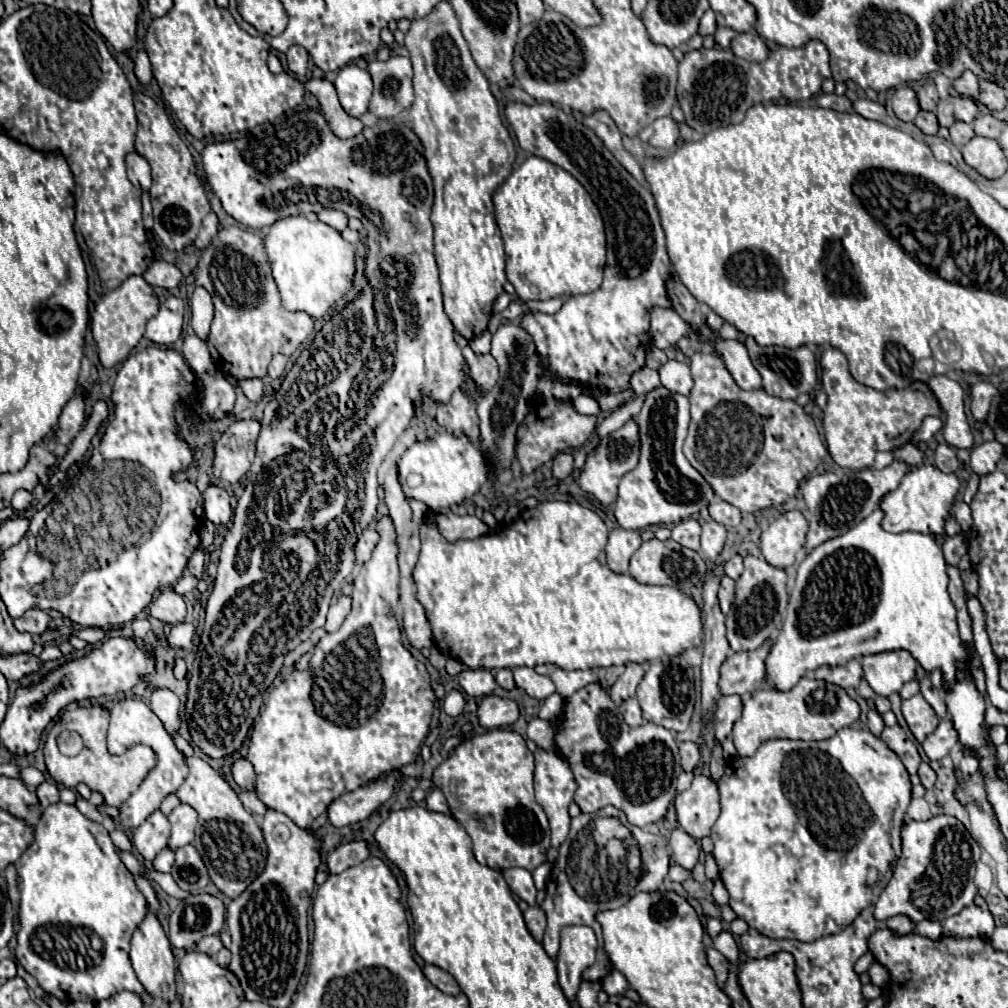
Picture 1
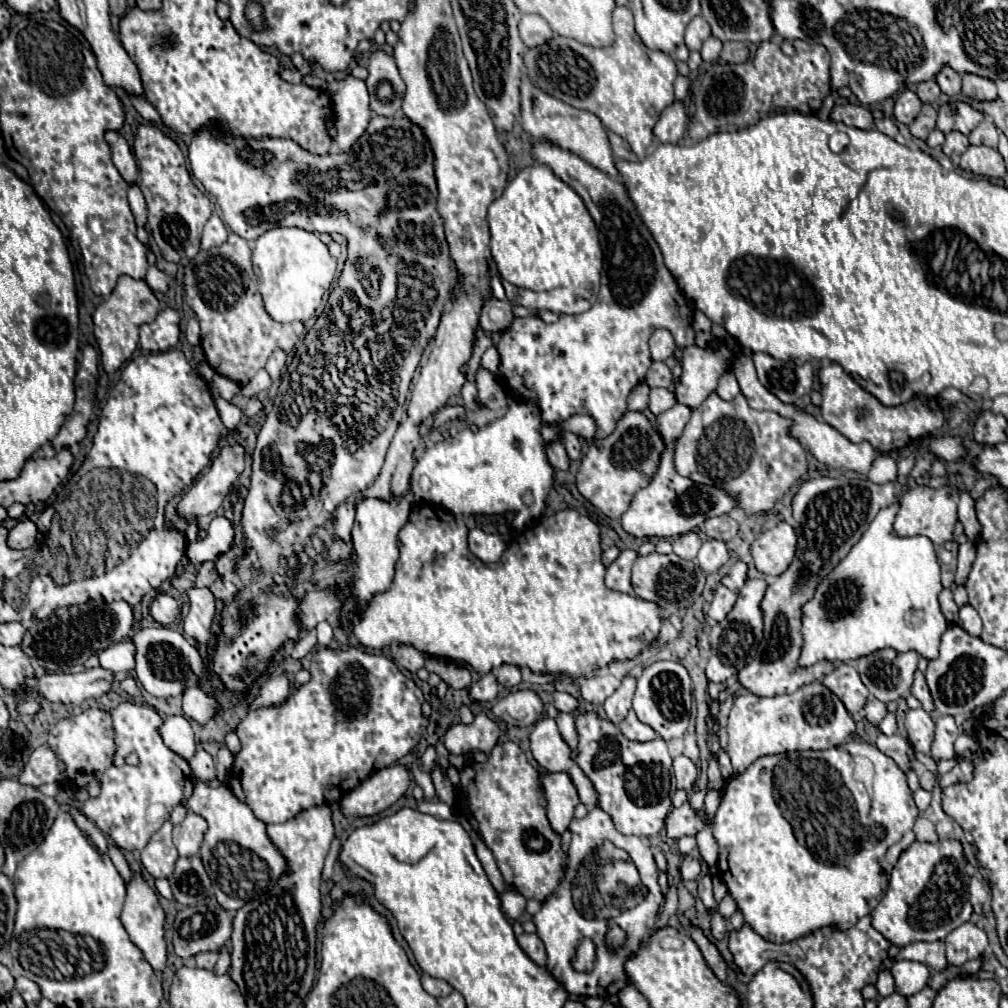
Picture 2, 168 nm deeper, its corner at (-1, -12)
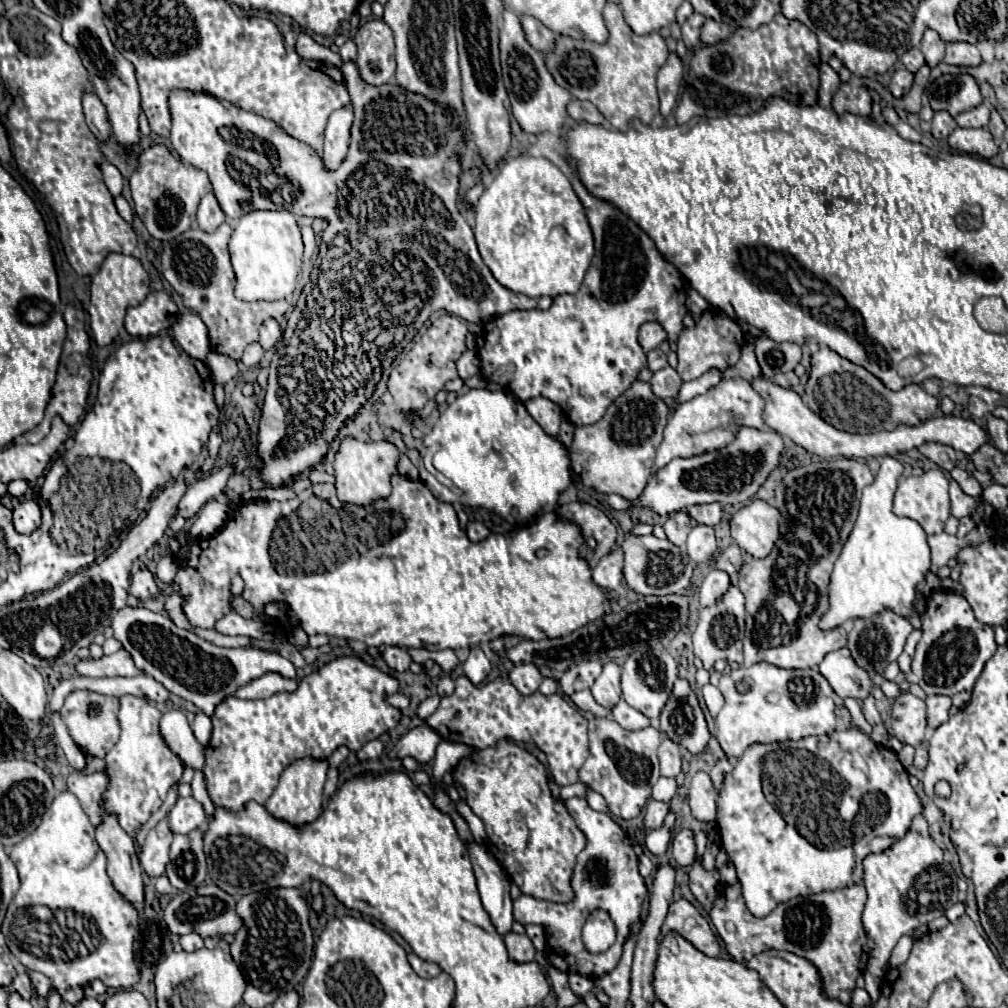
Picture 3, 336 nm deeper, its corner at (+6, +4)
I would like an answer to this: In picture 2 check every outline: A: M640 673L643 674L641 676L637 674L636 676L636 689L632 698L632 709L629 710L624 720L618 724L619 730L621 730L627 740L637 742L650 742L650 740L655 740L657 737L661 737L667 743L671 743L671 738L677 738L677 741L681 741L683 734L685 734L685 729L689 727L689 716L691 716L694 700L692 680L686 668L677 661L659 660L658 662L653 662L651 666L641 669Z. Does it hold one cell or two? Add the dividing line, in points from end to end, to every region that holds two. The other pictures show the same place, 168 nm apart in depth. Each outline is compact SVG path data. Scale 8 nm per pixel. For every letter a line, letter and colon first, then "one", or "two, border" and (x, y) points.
A: two, border (632, 708), (634, 713), (658, 736)

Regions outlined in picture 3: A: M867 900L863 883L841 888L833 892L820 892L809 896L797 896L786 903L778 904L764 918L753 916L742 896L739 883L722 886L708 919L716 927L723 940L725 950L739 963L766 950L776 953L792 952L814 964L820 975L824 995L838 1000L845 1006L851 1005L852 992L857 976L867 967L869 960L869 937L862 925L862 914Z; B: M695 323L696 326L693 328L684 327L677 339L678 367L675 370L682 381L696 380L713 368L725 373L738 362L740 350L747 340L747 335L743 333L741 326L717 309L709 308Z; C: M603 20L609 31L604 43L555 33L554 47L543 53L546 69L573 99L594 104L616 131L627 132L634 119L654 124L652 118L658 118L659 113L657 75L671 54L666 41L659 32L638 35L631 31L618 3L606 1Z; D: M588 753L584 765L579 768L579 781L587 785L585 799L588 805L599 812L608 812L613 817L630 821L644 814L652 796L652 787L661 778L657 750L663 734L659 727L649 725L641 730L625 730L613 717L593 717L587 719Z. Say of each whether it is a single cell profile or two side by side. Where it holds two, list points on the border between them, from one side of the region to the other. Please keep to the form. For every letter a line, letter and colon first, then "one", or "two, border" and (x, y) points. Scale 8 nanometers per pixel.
A: one
B: one
C: one
D: two, border (587, 787), (595, 789), (602, 796), (608, 811)

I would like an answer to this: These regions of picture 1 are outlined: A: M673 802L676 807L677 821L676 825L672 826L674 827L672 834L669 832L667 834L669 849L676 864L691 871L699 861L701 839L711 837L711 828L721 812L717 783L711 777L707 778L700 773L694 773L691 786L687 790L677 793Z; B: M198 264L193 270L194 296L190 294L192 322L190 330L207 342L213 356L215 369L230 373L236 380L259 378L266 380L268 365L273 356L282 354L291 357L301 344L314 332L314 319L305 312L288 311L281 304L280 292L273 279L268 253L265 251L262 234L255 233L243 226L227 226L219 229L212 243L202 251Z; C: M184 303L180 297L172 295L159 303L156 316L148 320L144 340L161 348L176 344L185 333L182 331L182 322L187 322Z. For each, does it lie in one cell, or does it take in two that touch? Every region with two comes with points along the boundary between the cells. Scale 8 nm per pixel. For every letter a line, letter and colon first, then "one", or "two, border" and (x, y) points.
A: two, border (676, 825), (679, 824), (699, 842)
B: two, border (194, 285), (200, 285), (207, 291), (211, 296), (214, 309), (206, 340)
C: one

